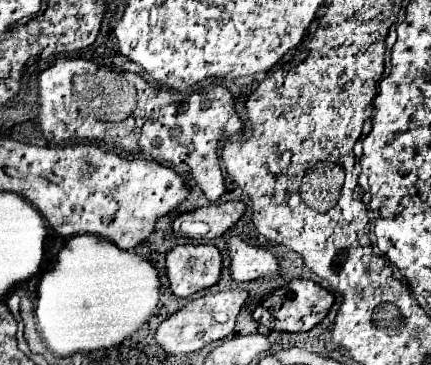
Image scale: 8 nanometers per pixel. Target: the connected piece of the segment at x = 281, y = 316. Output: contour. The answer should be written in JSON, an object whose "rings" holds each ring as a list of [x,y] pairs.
{"rings":[[[295,279],[291,281],[287,287],[281,289],[283,293],[283,307],[279,311],[275,309],[263,309],[261,305],[253,311],[253,319],[259,321],[261,325],[273,329],[273,331],[287,331],[287,333],[299,333],[299,331],[309,331],[313,329],[317,323],[323,321],[323,317],[329,313],[335,297],[319,287],[313,281],[303,281],[303,279]]]}

